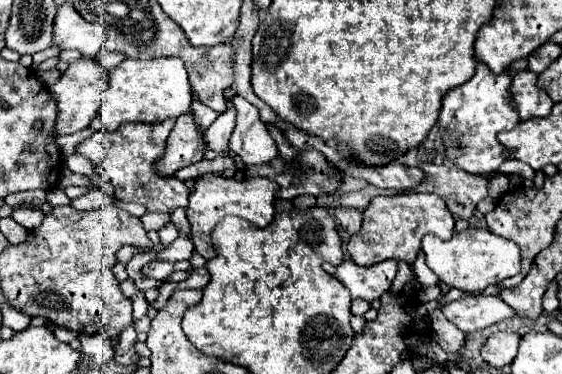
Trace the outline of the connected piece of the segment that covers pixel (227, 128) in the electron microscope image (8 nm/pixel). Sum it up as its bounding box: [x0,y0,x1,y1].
[203,101,235,157]

